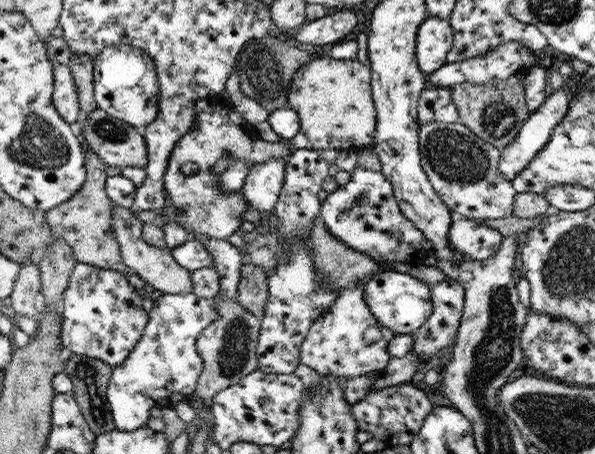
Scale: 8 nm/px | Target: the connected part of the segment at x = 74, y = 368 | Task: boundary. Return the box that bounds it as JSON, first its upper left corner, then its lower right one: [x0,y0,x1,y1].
[63,354,115,436]

